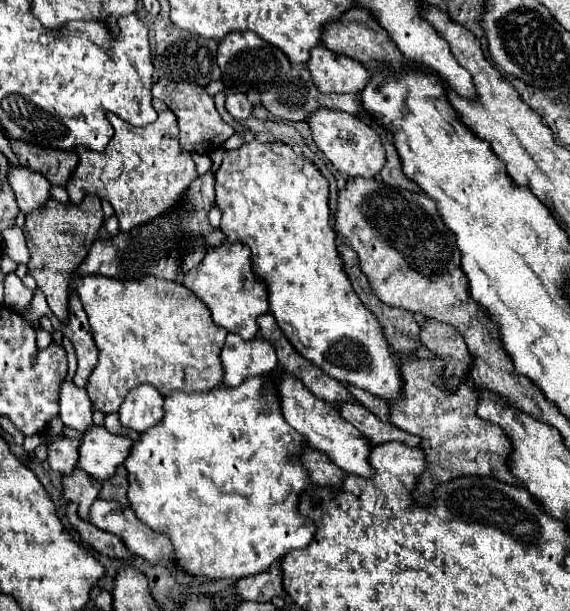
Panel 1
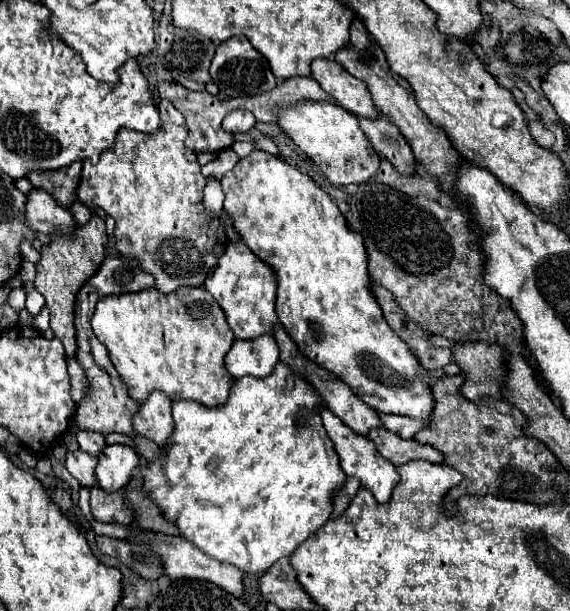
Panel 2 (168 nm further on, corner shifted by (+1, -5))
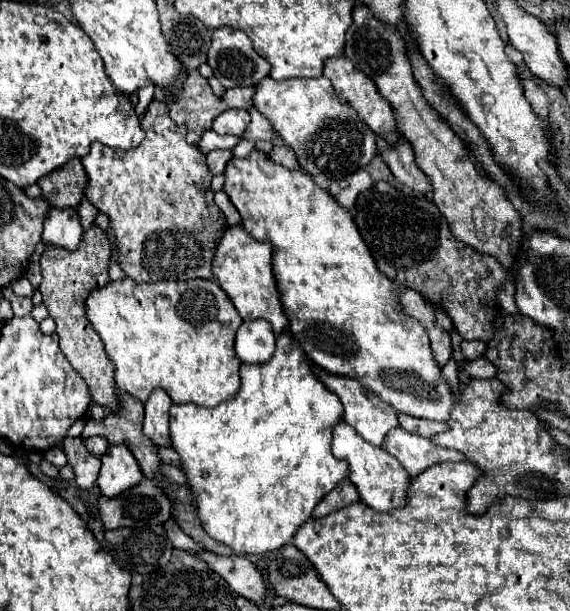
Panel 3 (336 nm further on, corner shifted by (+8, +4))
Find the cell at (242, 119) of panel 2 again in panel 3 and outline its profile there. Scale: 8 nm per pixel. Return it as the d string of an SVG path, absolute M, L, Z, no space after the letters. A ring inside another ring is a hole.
M227 109L213 119L213 131L219 135L241 135L249 121L251 119L245 109Z

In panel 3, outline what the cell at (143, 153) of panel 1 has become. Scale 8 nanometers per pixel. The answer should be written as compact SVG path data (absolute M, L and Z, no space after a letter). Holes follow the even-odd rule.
M153 99L145 111L145 139L137 149L117 151L103 143L91 143L91 153L81 159L87 173L85 197L110 220L119 267L137 283L153 283L165 279L213 279L211 261L215 247L223 237L227 225L219 207L213 203L211 173L205 155L185 141L185 127L177 125L167 111L167 103Z

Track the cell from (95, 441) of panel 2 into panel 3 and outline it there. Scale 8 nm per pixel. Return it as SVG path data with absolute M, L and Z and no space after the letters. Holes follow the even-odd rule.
M87 437L83 443L85 443L87 451L95 457L103 457L103 451L107 451L107 447L109 447L107 439L103 439L103 437Z

